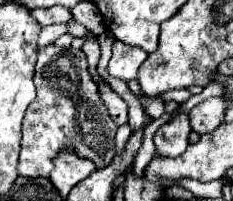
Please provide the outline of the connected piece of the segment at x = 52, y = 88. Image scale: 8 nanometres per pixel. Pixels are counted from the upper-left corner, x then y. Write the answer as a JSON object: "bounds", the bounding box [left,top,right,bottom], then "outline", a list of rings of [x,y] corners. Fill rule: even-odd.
{"bounds":[18,45,118,177],"outline":[[[56,45],[44,47],[38,53],[34,85],[38,93],[26,109],[22,123],[22,153],[18,159],[18,173],[22,177],[48,177],[52,171],[52,159],[62,145],[74,145],[78,155],[94,161],[98,169],[106,167],[116,153],[114,135],[118,127],[98,97],[98,87],[88,73],[84,53],[60,49]]]}

